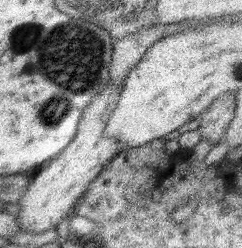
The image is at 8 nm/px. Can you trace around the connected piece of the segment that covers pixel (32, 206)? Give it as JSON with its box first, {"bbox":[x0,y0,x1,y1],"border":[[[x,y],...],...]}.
{"bbox":[17,84,122,232],"border":[[[108,84],[104,90],[98,92],[98,96],[94,96],[90,106],[82,114],[78,134],[74,136],[72,144],[66,146],[62,150],[62,154],[46,166],[46,170],[39,170],[34,180],[30,182],[26,193],[18,203],[21,209],[17,217],[23,224],[23,231],[44,232],[56,228],[60,222],[71,217],[76,206],[84,198],[90,184],[120,152],[118,140],[108,138],[108,135],[104,135],[104,131],[106,131],[110,114],[116,108],[116,102],[120,98],[122,89],[122,86],[112,88],[112,84]]]}

